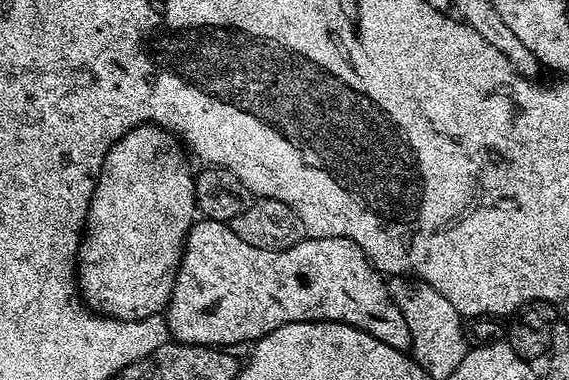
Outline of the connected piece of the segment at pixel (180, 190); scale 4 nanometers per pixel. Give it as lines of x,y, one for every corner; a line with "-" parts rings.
139,125
129,129
108,149
104,162
100,168
100,174
96,176
96,186
92,192
92,198
88,204
88,220
84,222
80,249
76,253
76,283
79,296
85,305
94,313
106,317
122,319
123,321
141,321
147,317
163,314
168,307
168,301
174,291
176,276
180,270
180,261
184,258
184,243
188,239
188,233
192,229
198,217
196,207
196,178
194,169
188,166
189,154
176,134
169,129
162,129
159,125

